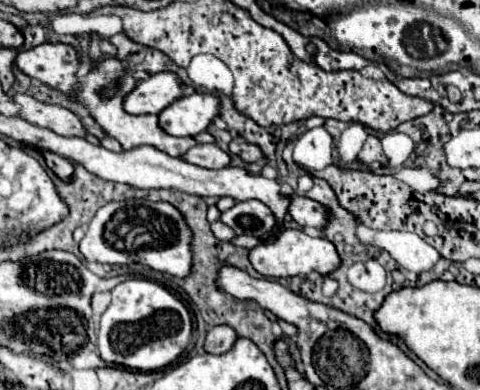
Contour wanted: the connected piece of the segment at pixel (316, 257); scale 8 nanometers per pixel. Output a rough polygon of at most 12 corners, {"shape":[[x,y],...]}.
{"shape":[[285,230],[249,252],[259,274],[325,276],[341,266],[327,238]]}

